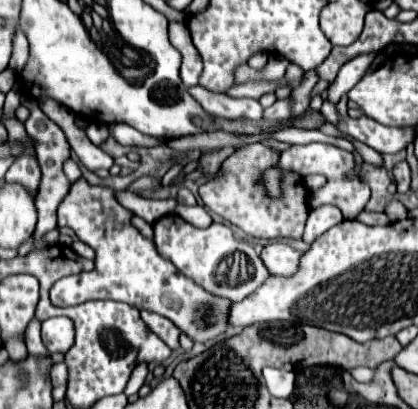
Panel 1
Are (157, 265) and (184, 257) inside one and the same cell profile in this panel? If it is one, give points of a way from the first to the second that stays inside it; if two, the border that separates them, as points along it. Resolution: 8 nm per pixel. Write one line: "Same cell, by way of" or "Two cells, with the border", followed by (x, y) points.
Two cells, with the border (153, 240), (162, 257), (169, 259), (180, 273), (194, 279), (196, 283), (199, 283), (199, 286), (205, 287), (206, 291), (222, 297)

